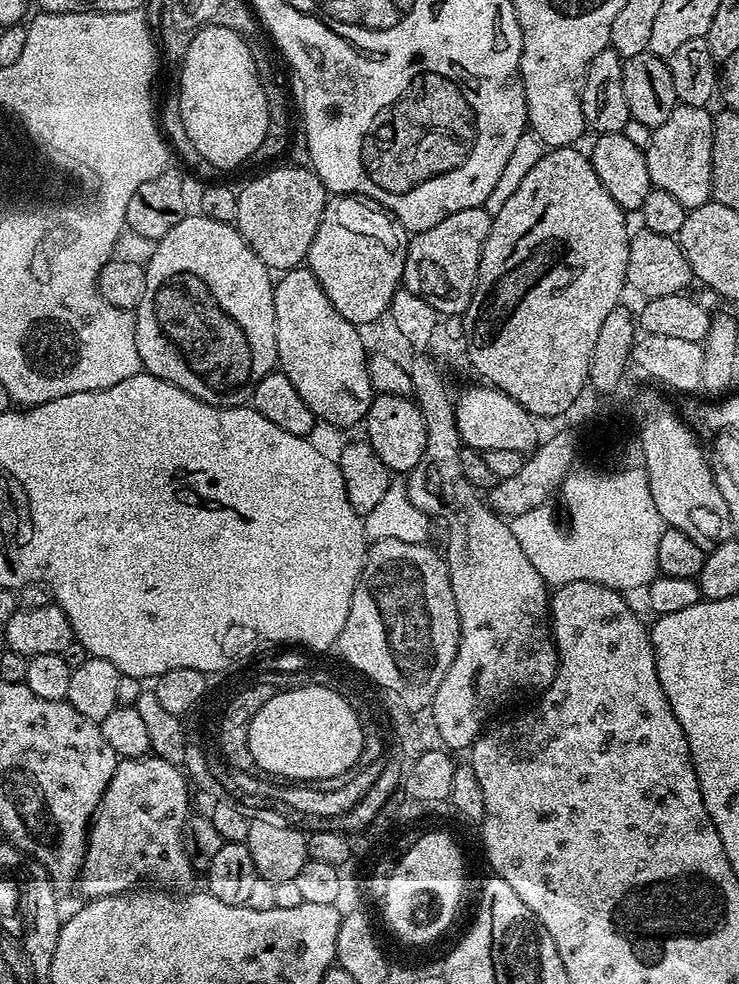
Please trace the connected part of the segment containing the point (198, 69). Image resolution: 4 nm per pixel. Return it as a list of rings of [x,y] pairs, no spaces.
[[[208,22],[197,30],[190,46],[186,50],[180,68],[180,108],[178,114],[184,123],[190,142],[194,142],[194,150],[202,154],[205,165],[216,168],[236,168],[253,159],[259,150],[262,140],[266,138],[264,131],[264,96],[260,96],[262,76],[256,68],[256,60],[252,56],[252,45],[244,40],[224,22]]]

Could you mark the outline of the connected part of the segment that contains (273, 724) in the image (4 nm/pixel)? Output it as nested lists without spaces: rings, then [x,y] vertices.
[[[316,687],[290,688],[277,691],[276,696],[256,714],[249,723],[250,753],[262,773],[292,781],[295,776],[316,776],[320,772],[330,773],[342,771],[353,762],[355,754],[360,752],[360,728],[354,726],[356,716],[352,716],[352,708],[344,704],[340,696],[332,696],[332,692]]]

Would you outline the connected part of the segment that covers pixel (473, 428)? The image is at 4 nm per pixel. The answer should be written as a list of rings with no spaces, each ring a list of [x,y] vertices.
[[[480,387],[484,388],[468,388],[461,396],[455,397],[456,421],[461,441],[468,446],[479,446],[484,452],[518,450],[525,454],[531,453],[538,444],[537,421],[534,417],[500,388]]]

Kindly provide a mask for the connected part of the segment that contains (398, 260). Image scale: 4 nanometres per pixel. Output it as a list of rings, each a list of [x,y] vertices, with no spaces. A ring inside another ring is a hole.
[[[351,194],[333,195],[324,208],[306,264],[326,290],[334,310],[350,323],[365,326],[380,315],[381,319],[401,287],[406,244],[400,241],[399,231],[397,221],[385,209]]]

